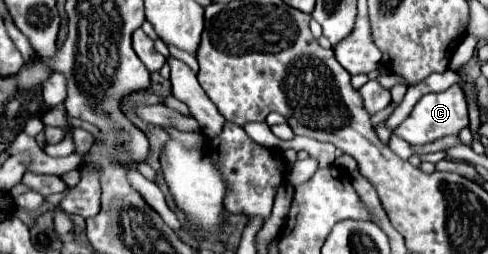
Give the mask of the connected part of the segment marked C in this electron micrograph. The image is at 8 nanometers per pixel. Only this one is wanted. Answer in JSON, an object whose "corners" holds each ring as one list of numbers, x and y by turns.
{"corners":[[457,84,448,87,440,93,428,93,424,95,412,113,394,129,398,137,404,141,410,141,412,145,426,145,430,141,436,141,446,135,458,135,459,132,469,126,468,107,464,94]]}

